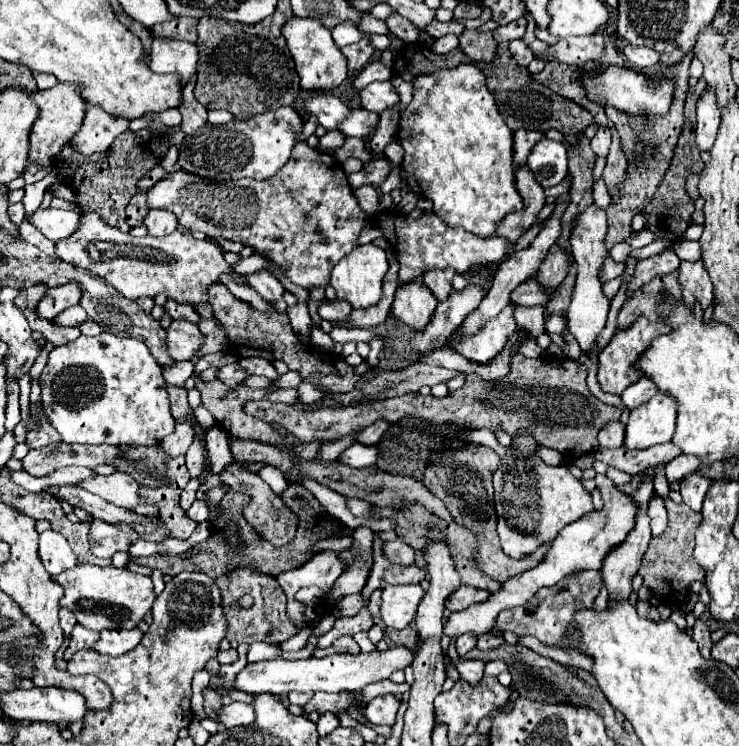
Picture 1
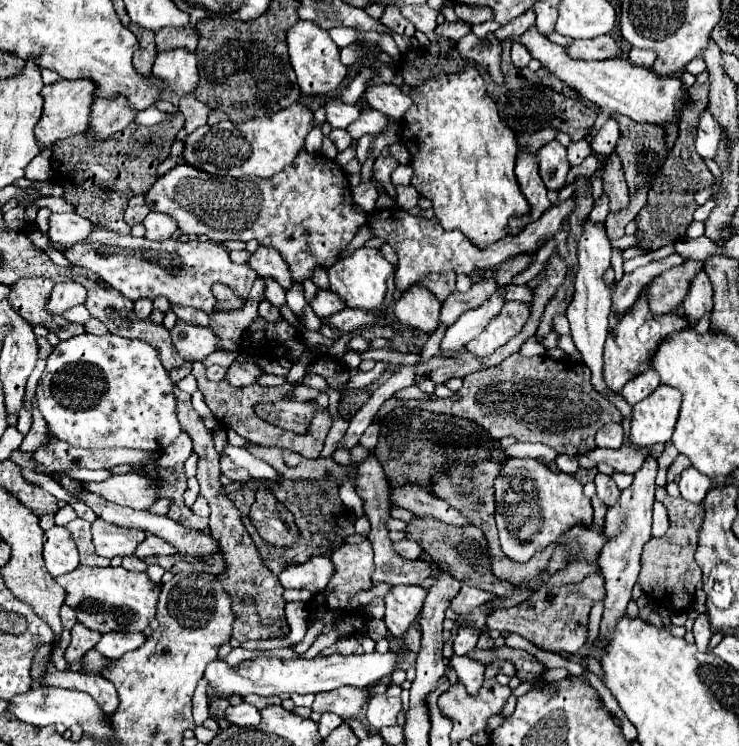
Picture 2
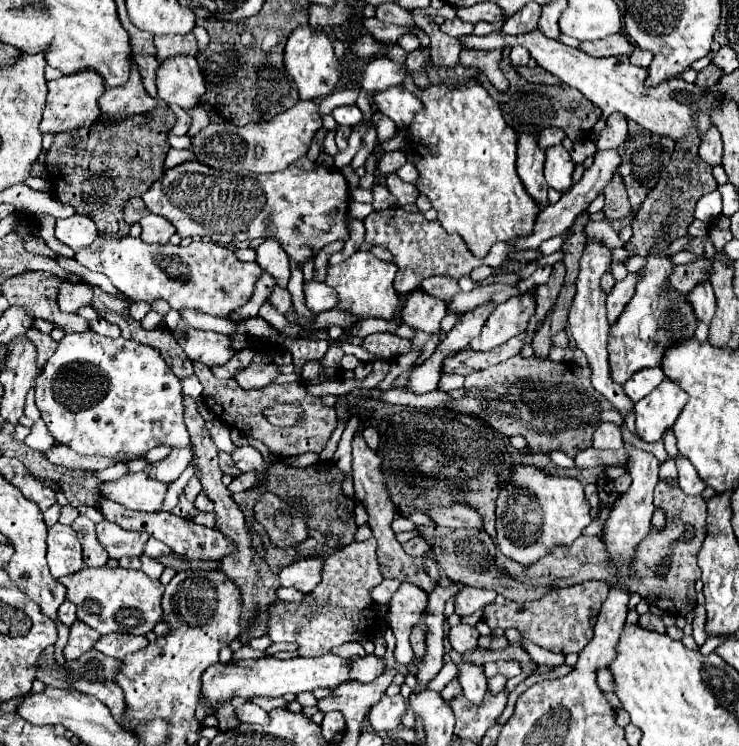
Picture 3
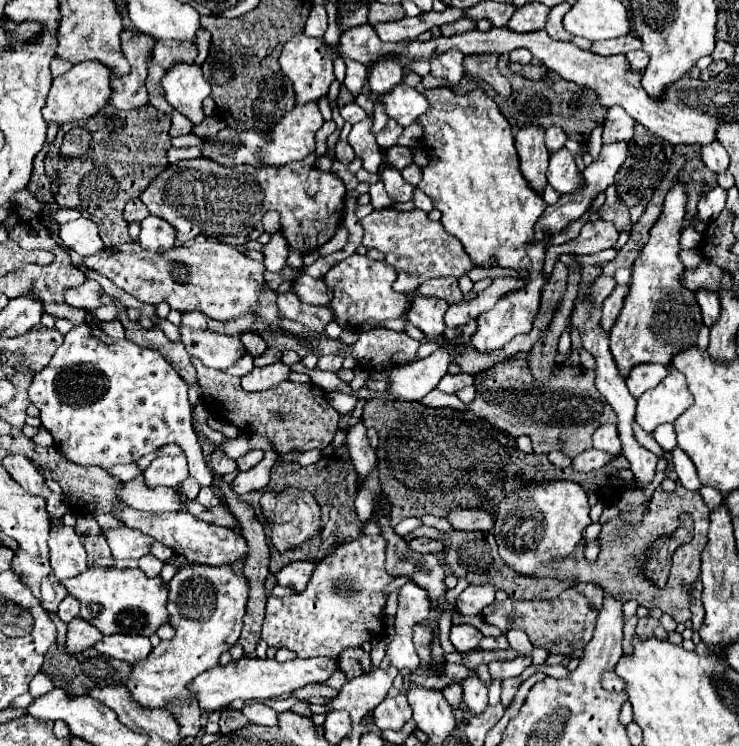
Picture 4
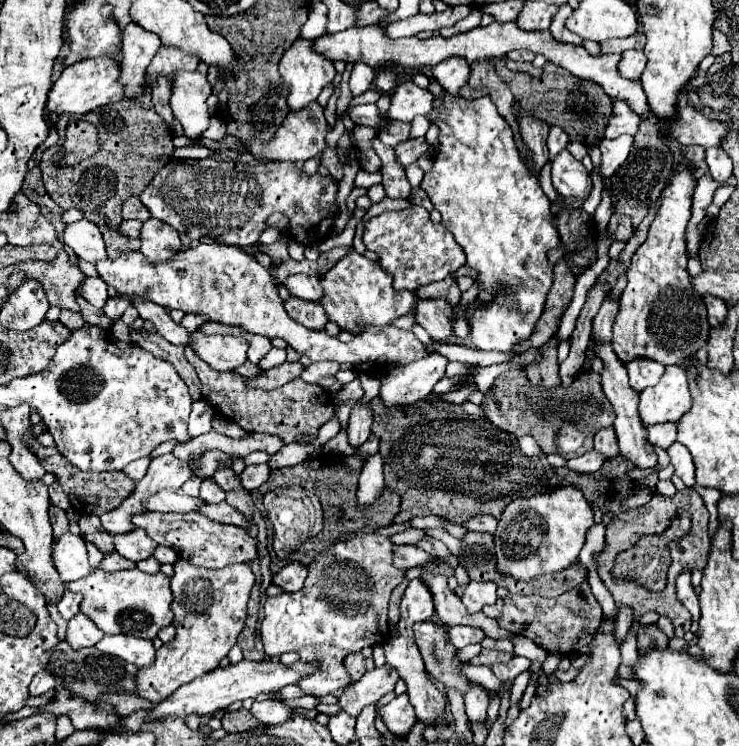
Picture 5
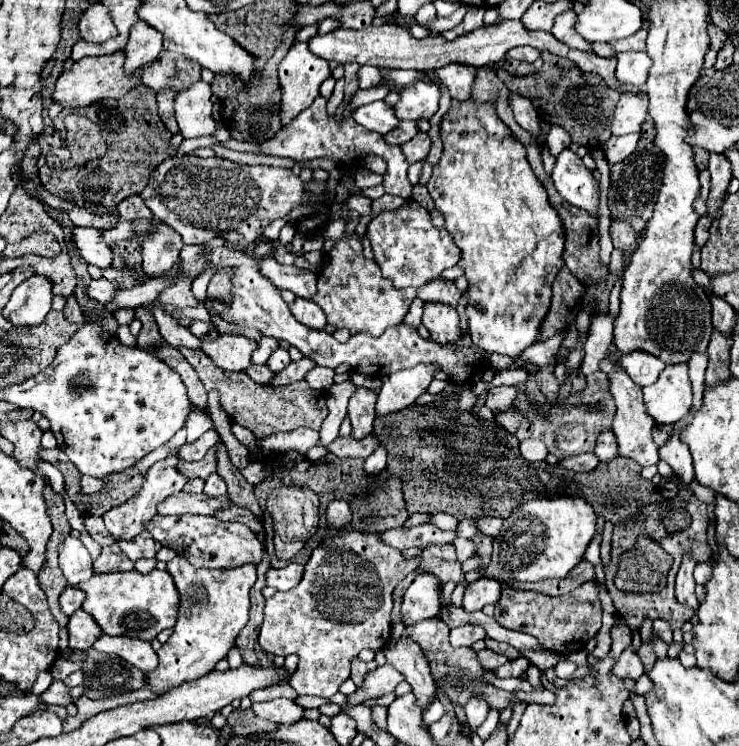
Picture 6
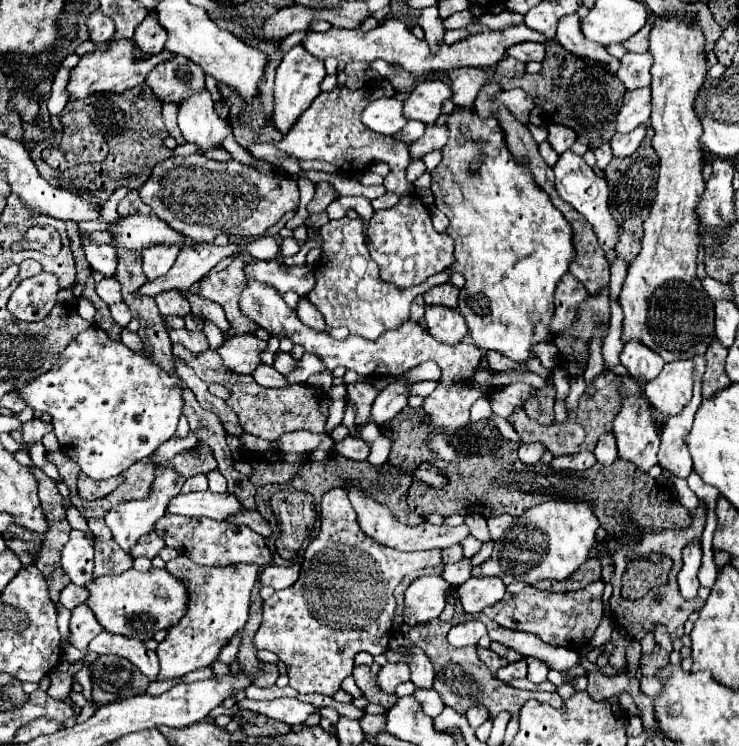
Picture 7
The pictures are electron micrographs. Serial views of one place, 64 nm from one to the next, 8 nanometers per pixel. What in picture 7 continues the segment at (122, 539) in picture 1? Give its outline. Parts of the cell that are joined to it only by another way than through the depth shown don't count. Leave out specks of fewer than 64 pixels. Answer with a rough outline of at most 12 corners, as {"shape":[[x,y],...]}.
{"shape":[[154,532],[142,536],[132,558],[154,558],[164,548],[164,540]]}

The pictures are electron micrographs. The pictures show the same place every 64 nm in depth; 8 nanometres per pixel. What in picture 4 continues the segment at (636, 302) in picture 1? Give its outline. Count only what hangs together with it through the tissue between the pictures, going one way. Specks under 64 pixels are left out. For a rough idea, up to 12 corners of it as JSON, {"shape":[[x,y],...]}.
{"shape":[[704,260],[684,268],[682,286],[716,292],[722,270]]}

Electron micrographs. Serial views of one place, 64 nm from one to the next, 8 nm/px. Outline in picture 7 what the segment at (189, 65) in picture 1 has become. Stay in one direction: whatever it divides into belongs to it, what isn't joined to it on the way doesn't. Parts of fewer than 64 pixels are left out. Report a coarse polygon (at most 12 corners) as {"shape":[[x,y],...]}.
{"shape":[[208,90],[178,104],[178,126],[200,152],[232,134]]}

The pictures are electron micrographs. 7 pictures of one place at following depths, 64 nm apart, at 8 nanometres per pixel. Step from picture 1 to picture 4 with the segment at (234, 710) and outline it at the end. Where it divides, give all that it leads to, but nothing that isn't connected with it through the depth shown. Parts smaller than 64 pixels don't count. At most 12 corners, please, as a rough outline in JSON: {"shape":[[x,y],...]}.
{"shape":[[252,702],[242,708],[242,714],[252,724],[274,726],[276,710],[262,702]]}

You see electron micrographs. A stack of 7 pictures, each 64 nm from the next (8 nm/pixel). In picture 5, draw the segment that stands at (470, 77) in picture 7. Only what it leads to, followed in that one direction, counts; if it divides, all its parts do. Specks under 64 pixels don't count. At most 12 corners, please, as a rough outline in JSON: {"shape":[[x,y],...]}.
{"shape":[[446,58],[432,76],[450,94],[468,82],[470,66],[464,58]]}

